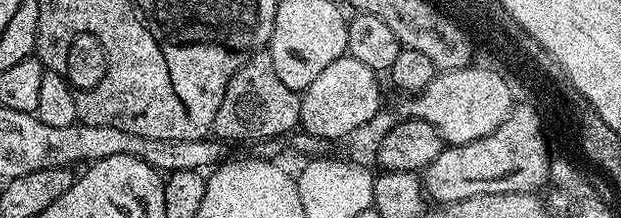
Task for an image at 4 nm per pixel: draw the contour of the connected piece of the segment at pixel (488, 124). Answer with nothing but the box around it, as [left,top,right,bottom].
[408,67,515,145]

